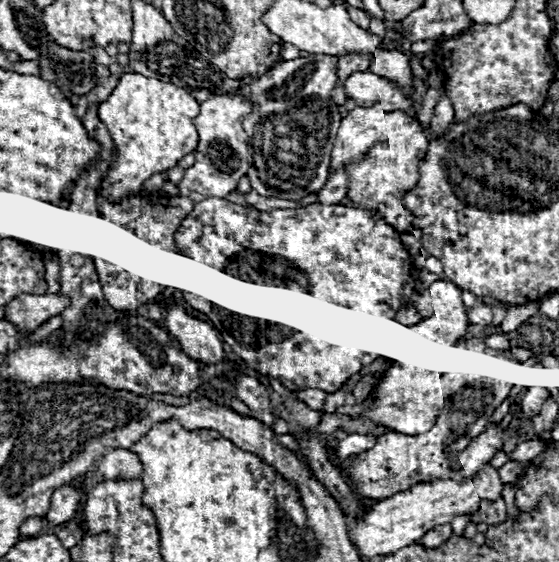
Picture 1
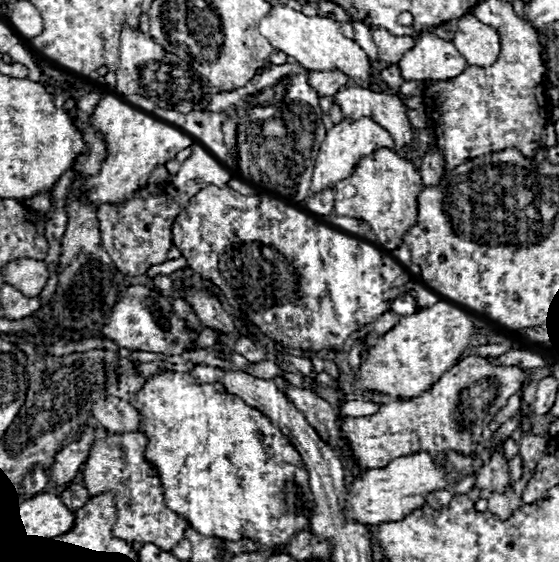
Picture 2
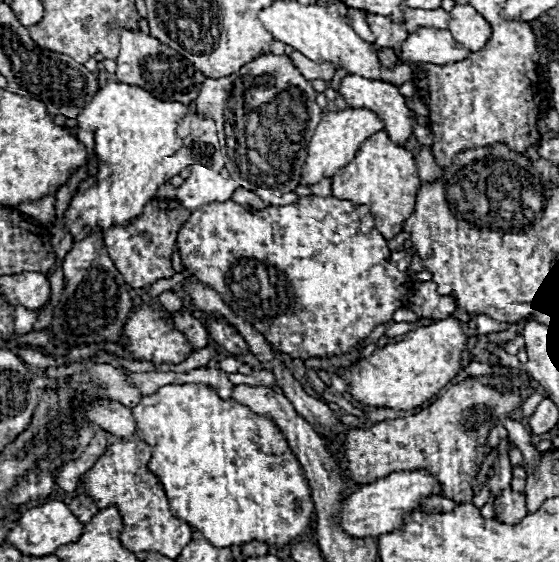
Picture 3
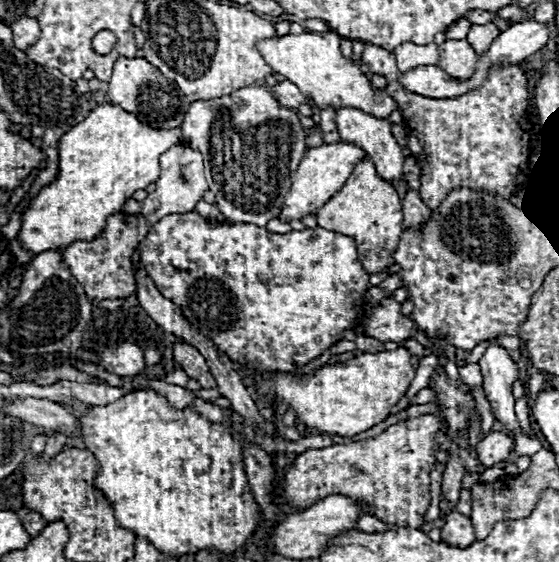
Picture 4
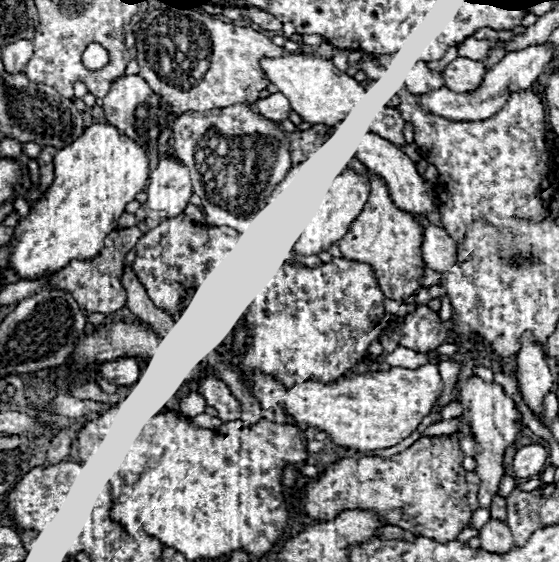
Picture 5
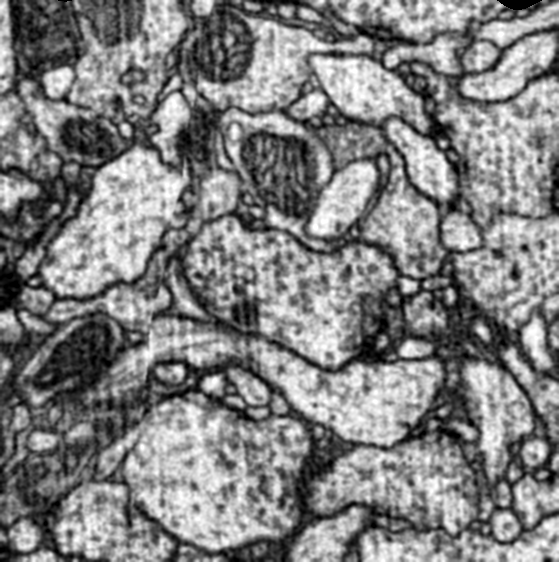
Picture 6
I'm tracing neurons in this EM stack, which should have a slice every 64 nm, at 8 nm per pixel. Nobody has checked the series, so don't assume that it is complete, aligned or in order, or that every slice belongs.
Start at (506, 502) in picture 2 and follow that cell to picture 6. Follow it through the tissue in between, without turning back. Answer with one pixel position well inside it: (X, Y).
(506, 526)

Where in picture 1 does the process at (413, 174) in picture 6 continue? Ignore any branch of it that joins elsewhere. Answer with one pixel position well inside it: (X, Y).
(366, 89)

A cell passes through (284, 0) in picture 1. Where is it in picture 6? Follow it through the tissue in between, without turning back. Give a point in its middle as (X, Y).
(366, 93)

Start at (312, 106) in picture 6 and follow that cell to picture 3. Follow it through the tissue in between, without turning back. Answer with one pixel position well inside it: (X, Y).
(311, 70)

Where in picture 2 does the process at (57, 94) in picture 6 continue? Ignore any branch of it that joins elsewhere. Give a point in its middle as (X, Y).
(29, 23)

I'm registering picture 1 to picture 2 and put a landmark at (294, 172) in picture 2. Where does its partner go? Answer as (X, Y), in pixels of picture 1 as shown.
(309, 162)

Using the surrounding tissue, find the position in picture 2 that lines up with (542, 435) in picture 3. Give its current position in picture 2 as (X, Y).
(539, 419)

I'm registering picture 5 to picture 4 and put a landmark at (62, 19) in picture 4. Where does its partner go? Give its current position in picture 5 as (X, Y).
(51, 33)

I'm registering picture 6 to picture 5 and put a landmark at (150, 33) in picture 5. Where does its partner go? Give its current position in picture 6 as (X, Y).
(189, 50)

